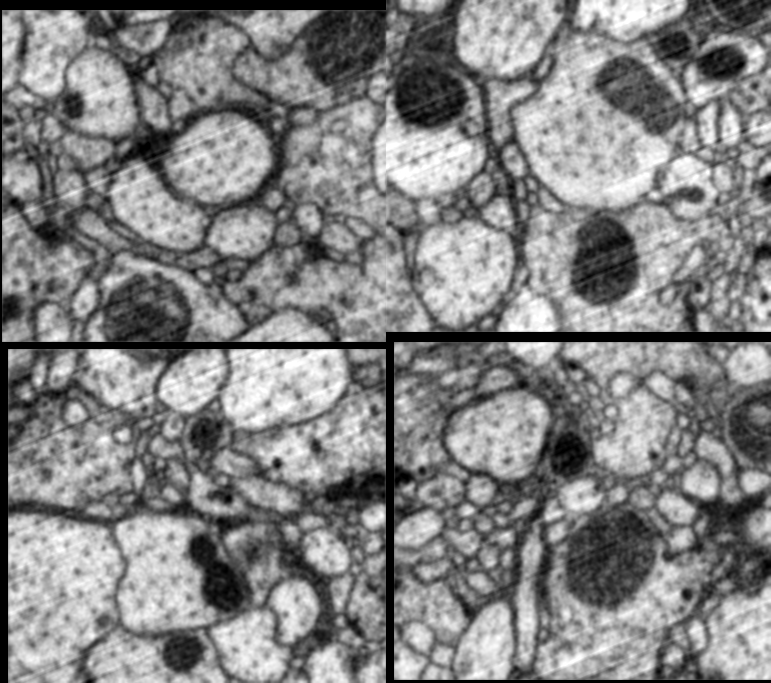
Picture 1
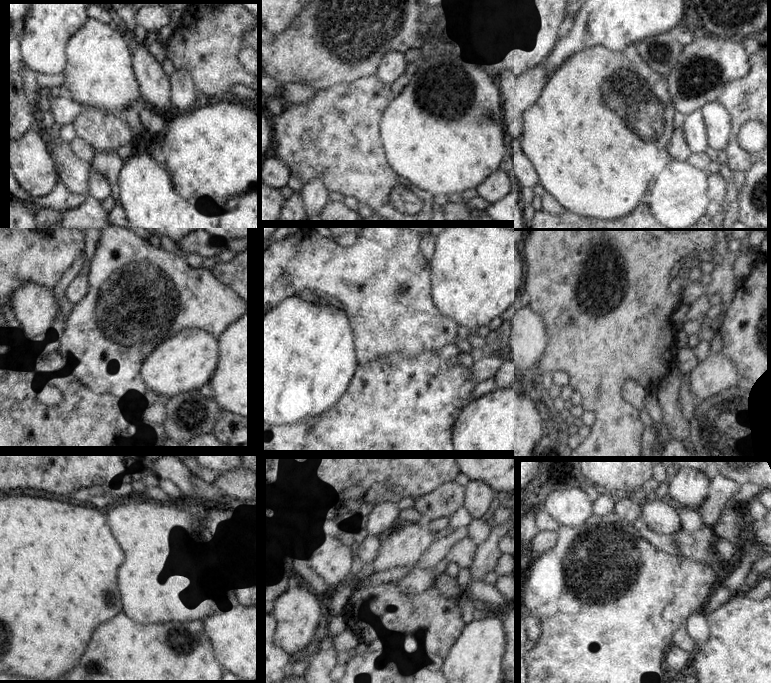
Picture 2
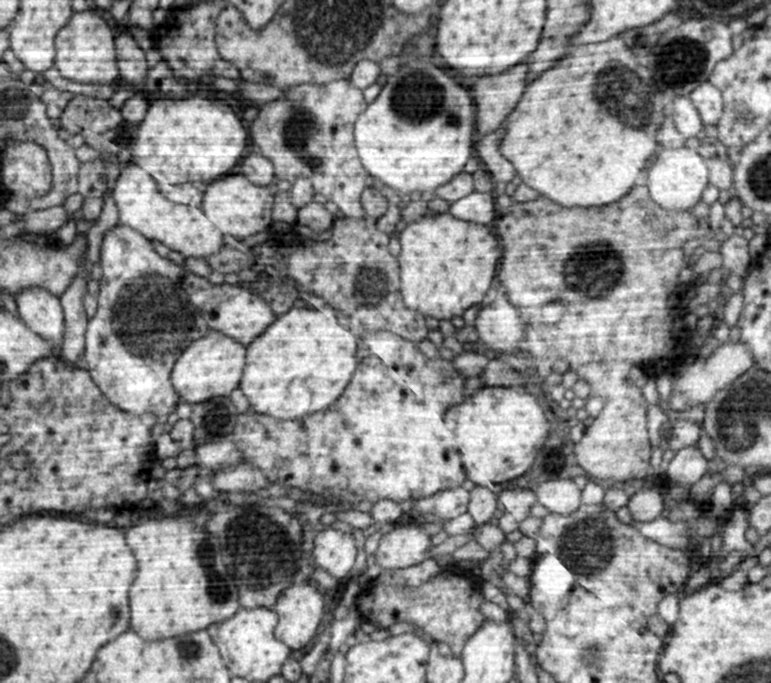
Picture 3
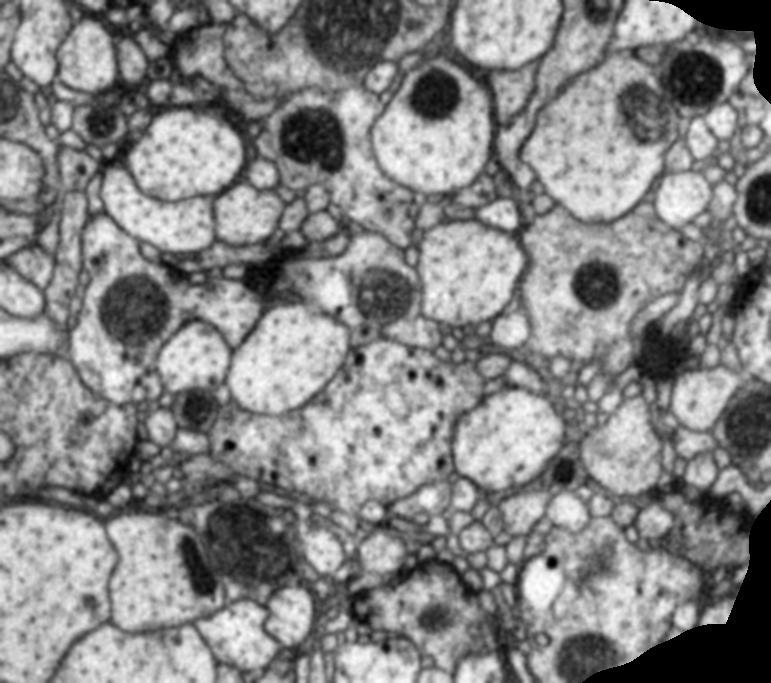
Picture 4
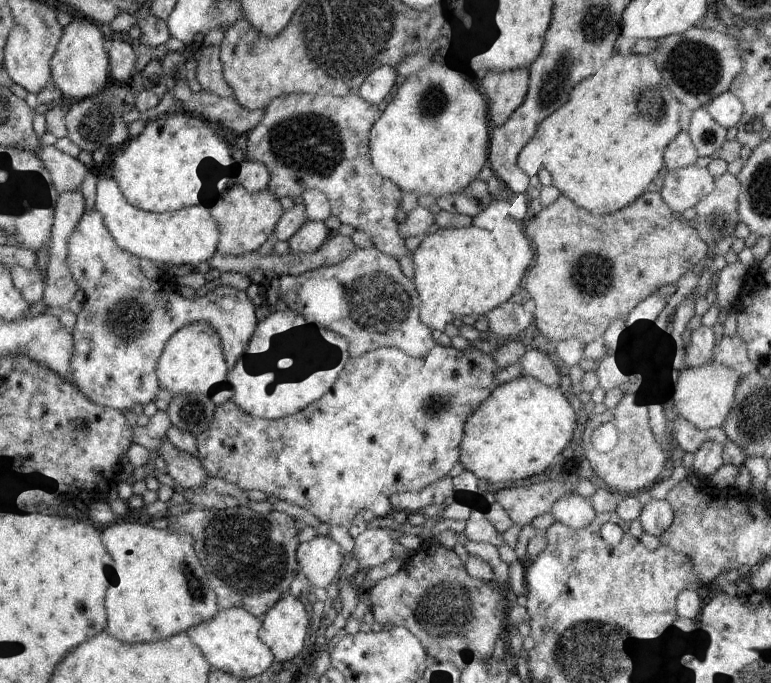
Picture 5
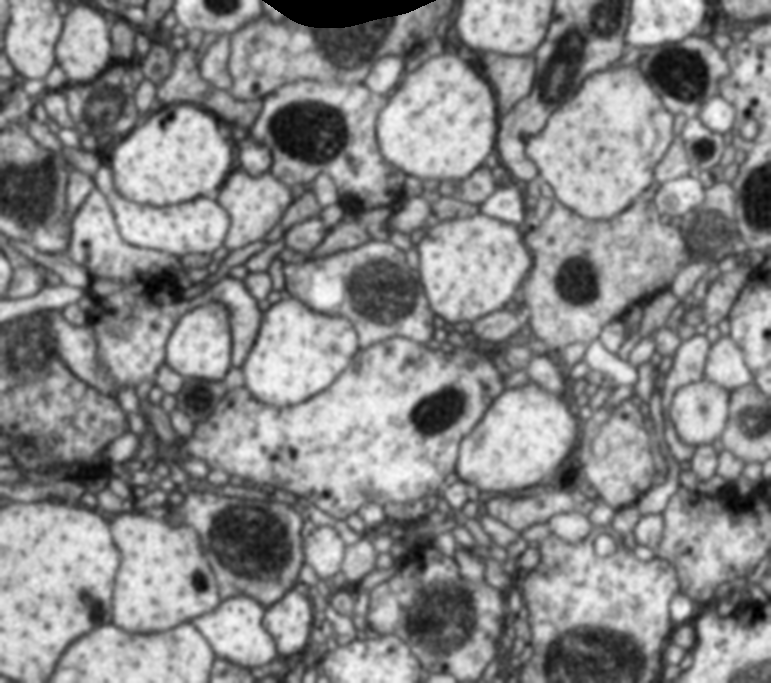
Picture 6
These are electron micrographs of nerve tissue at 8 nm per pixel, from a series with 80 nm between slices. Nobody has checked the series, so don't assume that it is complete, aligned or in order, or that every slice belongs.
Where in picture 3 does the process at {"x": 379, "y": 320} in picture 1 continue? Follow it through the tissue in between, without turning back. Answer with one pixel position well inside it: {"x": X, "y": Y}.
{"x": 355, "y": 273}

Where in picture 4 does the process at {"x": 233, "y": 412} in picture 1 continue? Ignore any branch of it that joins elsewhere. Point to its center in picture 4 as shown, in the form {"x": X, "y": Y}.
{"x": 296, "y": 351}

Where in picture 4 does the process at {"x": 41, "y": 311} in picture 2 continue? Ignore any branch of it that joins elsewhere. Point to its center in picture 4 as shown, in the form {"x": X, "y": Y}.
{"x": 17, "y": 295}

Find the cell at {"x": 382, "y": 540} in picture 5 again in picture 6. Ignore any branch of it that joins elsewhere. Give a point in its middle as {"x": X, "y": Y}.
{"x": 361, "y": 558}

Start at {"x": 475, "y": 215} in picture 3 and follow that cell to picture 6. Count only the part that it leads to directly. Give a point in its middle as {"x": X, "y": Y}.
{"x": 506, "y": 204}

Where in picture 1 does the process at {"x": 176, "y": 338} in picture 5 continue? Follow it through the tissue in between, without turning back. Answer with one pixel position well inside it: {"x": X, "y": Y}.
{"x": 195, "y": 378}

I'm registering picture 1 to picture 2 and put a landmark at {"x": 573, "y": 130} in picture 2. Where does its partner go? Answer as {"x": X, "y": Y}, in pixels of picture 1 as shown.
{"x": 572, "y": 123}

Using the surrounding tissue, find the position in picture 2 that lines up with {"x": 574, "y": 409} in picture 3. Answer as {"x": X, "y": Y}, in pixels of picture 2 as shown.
{"x": 571, "y": 417}

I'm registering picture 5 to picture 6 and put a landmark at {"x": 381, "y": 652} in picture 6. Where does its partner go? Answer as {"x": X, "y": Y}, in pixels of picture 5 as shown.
{"x": 386, "y": 643}

